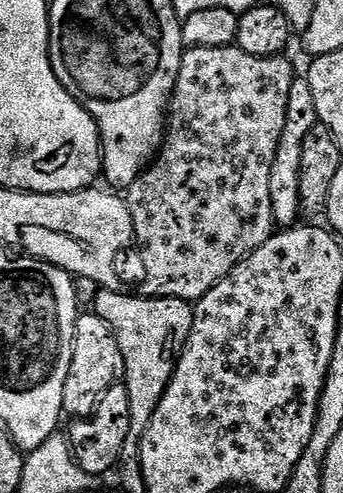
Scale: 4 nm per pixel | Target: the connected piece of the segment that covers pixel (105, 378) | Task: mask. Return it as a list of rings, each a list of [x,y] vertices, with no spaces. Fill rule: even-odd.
[[[93,313],[79,314],[74,322],[74,344],[72,345],[72,365],[64,381],[62,409],[67,416],[81,417],[90,415],[98,404],[98,398],[113,383],[119,382],[123,374],[120,345],[114,336],[114,330],[100,316]]]

